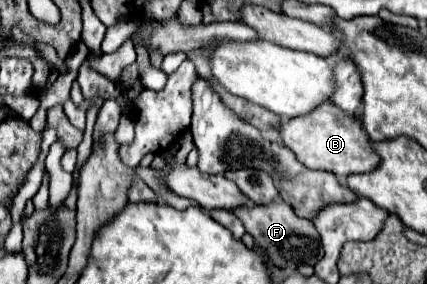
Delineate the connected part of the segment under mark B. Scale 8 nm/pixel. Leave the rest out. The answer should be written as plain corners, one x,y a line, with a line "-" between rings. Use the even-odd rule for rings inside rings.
329,101
309,111
309,115
285,119
285,123
279,125
279,135
283,145
289,147
305,167
329,171
337,177
347,177
351,173
367,173
379,163
377,155
371,151
371,141
359,121
351,115
345,115

